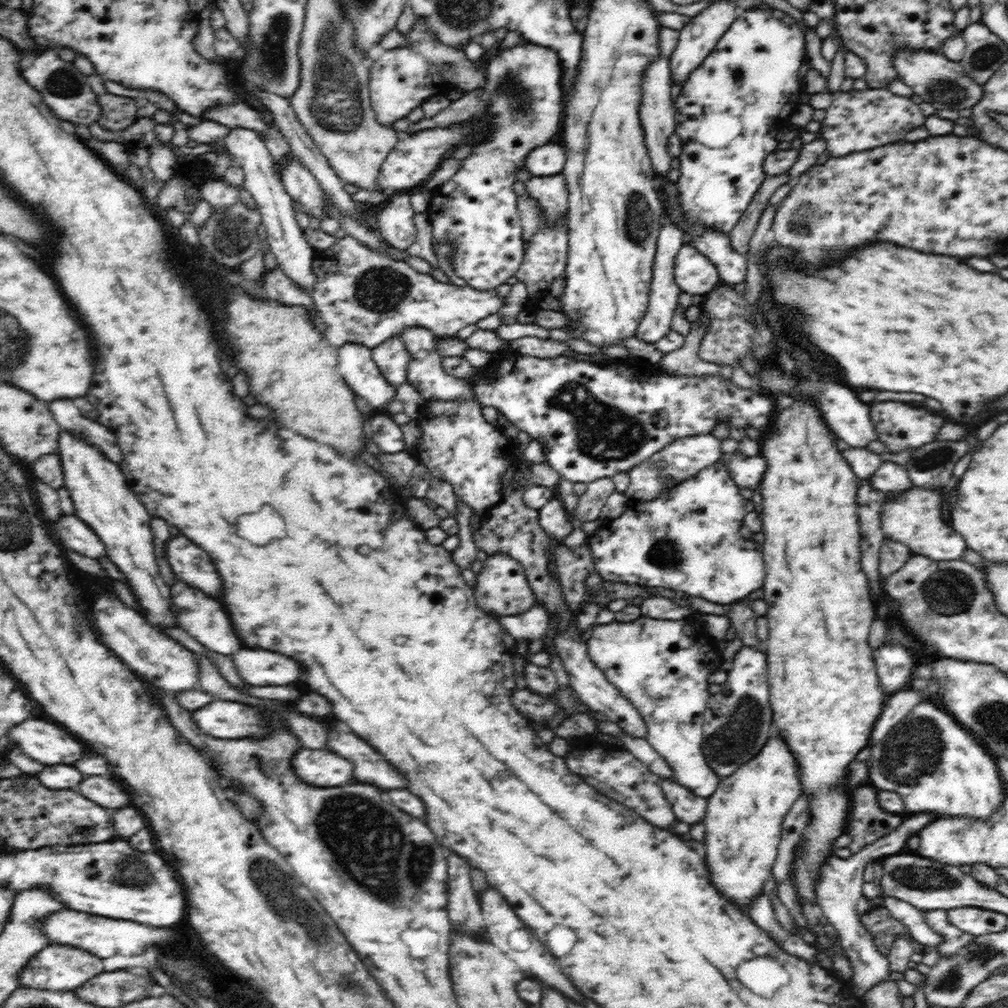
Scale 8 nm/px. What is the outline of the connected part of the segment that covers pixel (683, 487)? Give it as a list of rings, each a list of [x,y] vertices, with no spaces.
[[[721,462],[701,470],[689,479],[684,479],[682,484],[672,488],[672,490],[664,490],[660,492],[654,500],[648,500],[644,502],[632,502],[631,506],[624,516],[607,521],[595,535],[590,535],[587,544],[594,557],[594,565],[596,566],[596,572],[603,578],[603,580],[615,582],[615,583],[628,583],[639,584],[642,586],[662,586],[662,588],[672,588],[677,593],[684,592],[687,596],[700,597],[701,599],[708,600],[710,602],[722,605],[729,605],[734,603],[735,600],[742,600],[748,597],[750,592],[763,588],[765,581],[765,565],[763,558],[763,550],[760,544],[756,544],[753,540],[744,539],[740,535],[740,527],[743,524],[743,518],[747,512],[744,511],[744,503],[746,501],[747,494],[734,483],[734,479],[730,476],[730,471],[726,465]]]

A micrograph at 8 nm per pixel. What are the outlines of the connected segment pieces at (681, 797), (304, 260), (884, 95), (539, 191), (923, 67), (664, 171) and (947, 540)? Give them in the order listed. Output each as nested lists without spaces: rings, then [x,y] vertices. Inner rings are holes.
[[[661,778],[659,785],[678,821],[693,825],[704,820],[706,798],[698,798],[676,781],[667,778]]]
[[[236,127],[228,132],[221,141],[229,150],[235,166],[240,166],[245,175],[245,191],[248,190],[254,198],[261,213],[261,224],[267,232],[266,240],[270,251],[274,252],[279,268],[286,276],[301,286],[306,292],[312,292],[316,284],[316,275],[312,272],[312,262],[315,249],[308,243],[304,231],[295,220],[294,200],[284,188],[282,181],[275,175],[273,158],[261,136],[252,129]]]
[[[887,88],[852,89],[833,95],[832,106],[826,108],[826,116],[821,121],[819,136],[826,141],[829,156],[840,158],[850,152],[862,152],[905,140],[908,132],[925,123],[925,118],[910,97],[894,95]]]
[[[562,172],[556,176],[534,176],[524,182],[526,191],[537,200],[544,209],[547,224],[567,224],[568,187]]]
[[[898,49],[893,54],[893,65],[898,79],[909,86],[913,94],[918,94],[923,102],[932,104],[937,110],[972,108],[983,97],[984,86],[966,76],[959,62],[946,58],[936,50]]]
[[[660,26],[658,28],[658,39],[660,39],[660,56],[654,62],[650,62],[646,66],[646,70],[644,70],[642,100],[640,100],[638,117],[640,117],[642,131],[644,131],[644,142],[651,158],[653,173],[655,176],[668,176],[668,172],[671,170],[671,156],[666,148],[668,148],[668,138],[674,134],[676,128],[676,123],[674,123],[674,104],[670,97],[673,84],[669,58],[678,44],[679,31]]]
[[[914,486],[902,491],[898,498],[889,498],[881,510],[881,527],[886,538],[906,544],[912,554],[922,555],[936,561],[960,560],[966,550],[966,542],[948,522],[942,519],[940,506],[943,492],[932,488]]]

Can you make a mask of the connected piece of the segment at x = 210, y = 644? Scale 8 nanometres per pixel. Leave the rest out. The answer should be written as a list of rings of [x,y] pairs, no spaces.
[[[176,580],[169,585],[171,587],[171,600],[173,600],[173,606],[175,606],[175,612],[177,612],[177,622],[182,630],[185,630],[192,638],[200,642],[202,646],[206,646],[206,648],[210,648],[212,652],[218,652],[218,654],[230,656],[230,654],[234,654],[242,648],[240,640],[234,634],[230,618],[228,618],[228,614],[224,612],[222,604],[218,600],[208,598],[204,592],[196,590],[184,581]]]

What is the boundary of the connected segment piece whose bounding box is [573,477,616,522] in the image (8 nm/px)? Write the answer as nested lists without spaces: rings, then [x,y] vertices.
[[[608,477],[593,478],[587,484],[585,494],[579,497],[573,515],[580,522],[590,522],[601,517],[600,512],[608,498],[615,492],[613,480]]]

